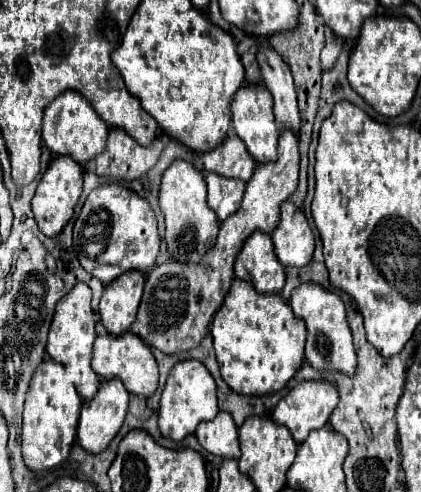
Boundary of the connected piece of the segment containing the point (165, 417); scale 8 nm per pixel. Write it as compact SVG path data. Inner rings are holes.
M182 360L172 366L162 400L160 400L160 410L158 410L158 426L162 436L172 438L172 440L182 440L188 434L194 434L196 426L202 420L212 420L218 414L218 396L216 396L216 382L212 380L212 374L200 360Z

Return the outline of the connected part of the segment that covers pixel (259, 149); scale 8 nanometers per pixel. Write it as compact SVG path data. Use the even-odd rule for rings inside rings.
M262 84L242 86L230 104L232 126L256 162L272 162L278 156L278 124L272 112L272 94Z

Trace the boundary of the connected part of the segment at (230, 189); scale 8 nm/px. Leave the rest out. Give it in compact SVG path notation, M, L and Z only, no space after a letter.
M206 174L208 184L208 206L216 212L220 220L226 220L240 208L246 184L242 180L222 178L216 174Z

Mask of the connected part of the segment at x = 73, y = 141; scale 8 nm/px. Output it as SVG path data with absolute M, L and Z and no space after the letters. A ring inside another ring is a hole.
M68 90L62 96L58 96L44 110L44 126L42 126L44 144L56 154L72 156L78 164L90 162L96 154L100 154L104 150L108 132L110 132L110 128L102 120L102 116L98 116L98 112L92 108L92 104L88 104L88 100L74 90Z

